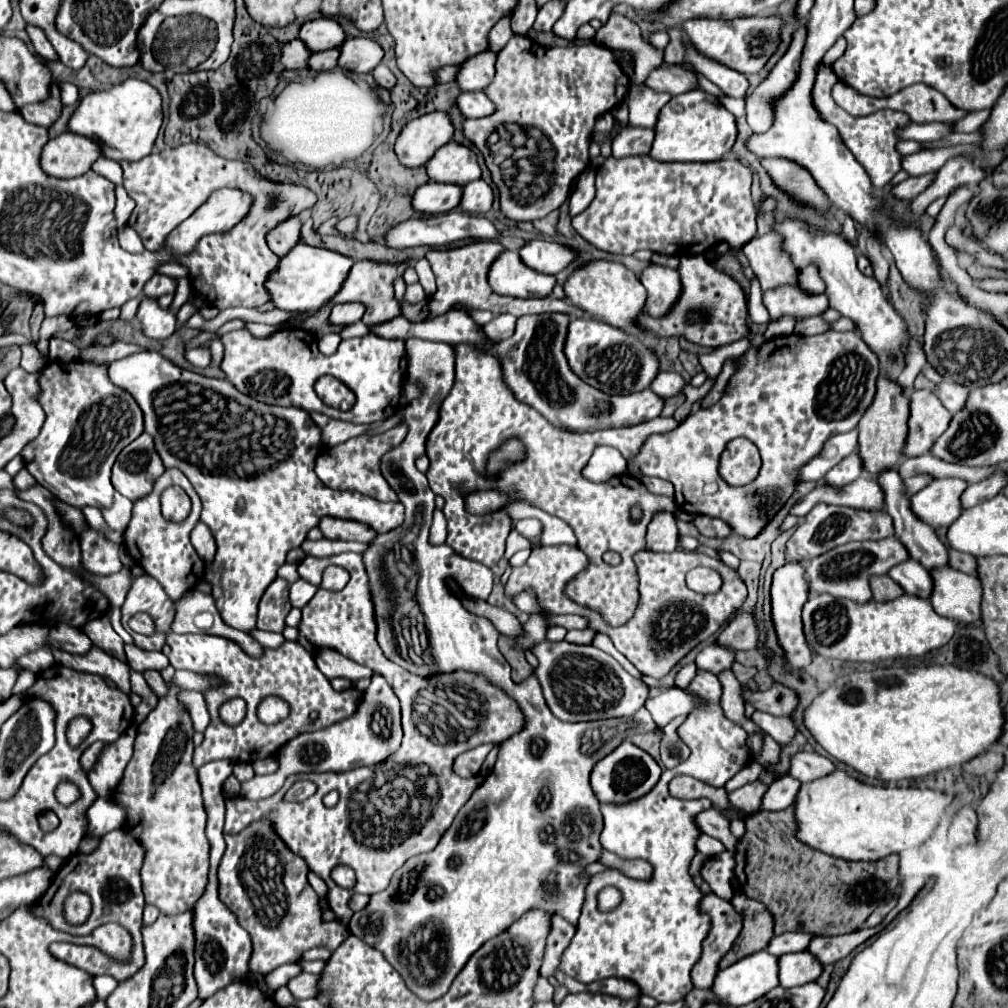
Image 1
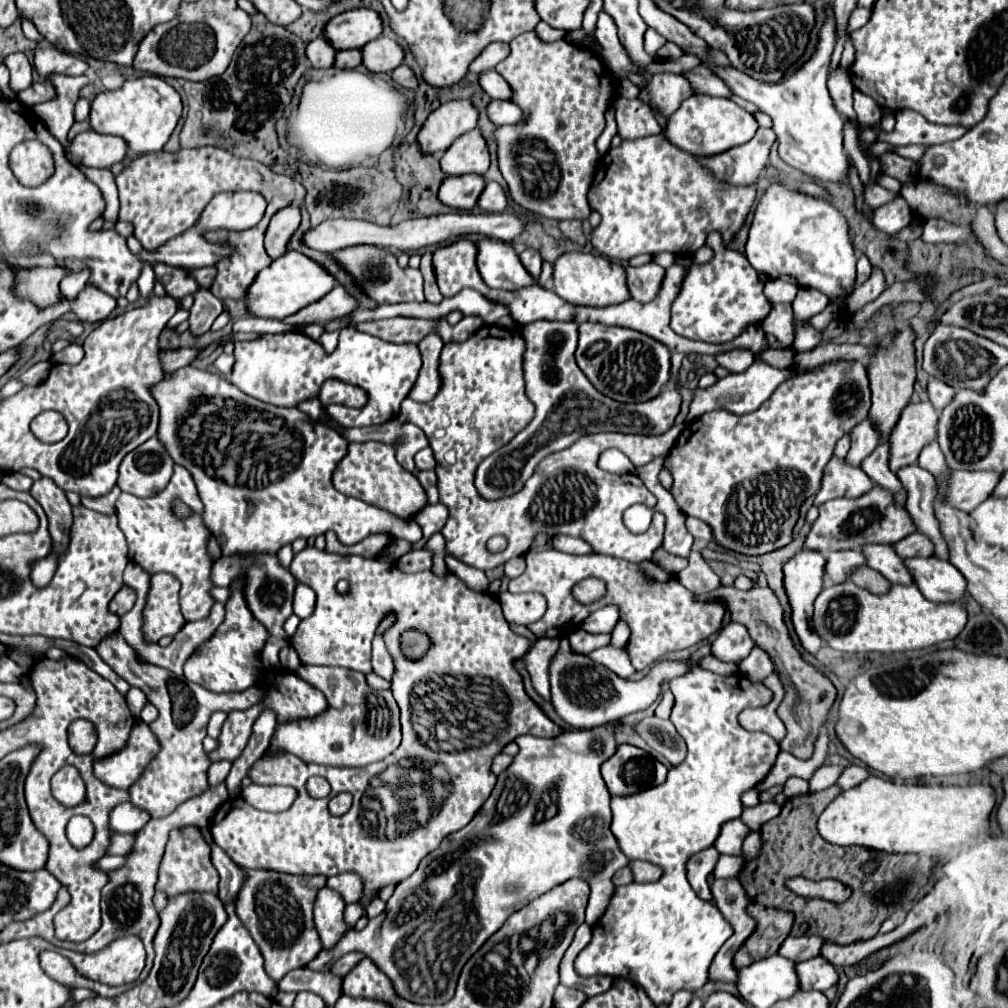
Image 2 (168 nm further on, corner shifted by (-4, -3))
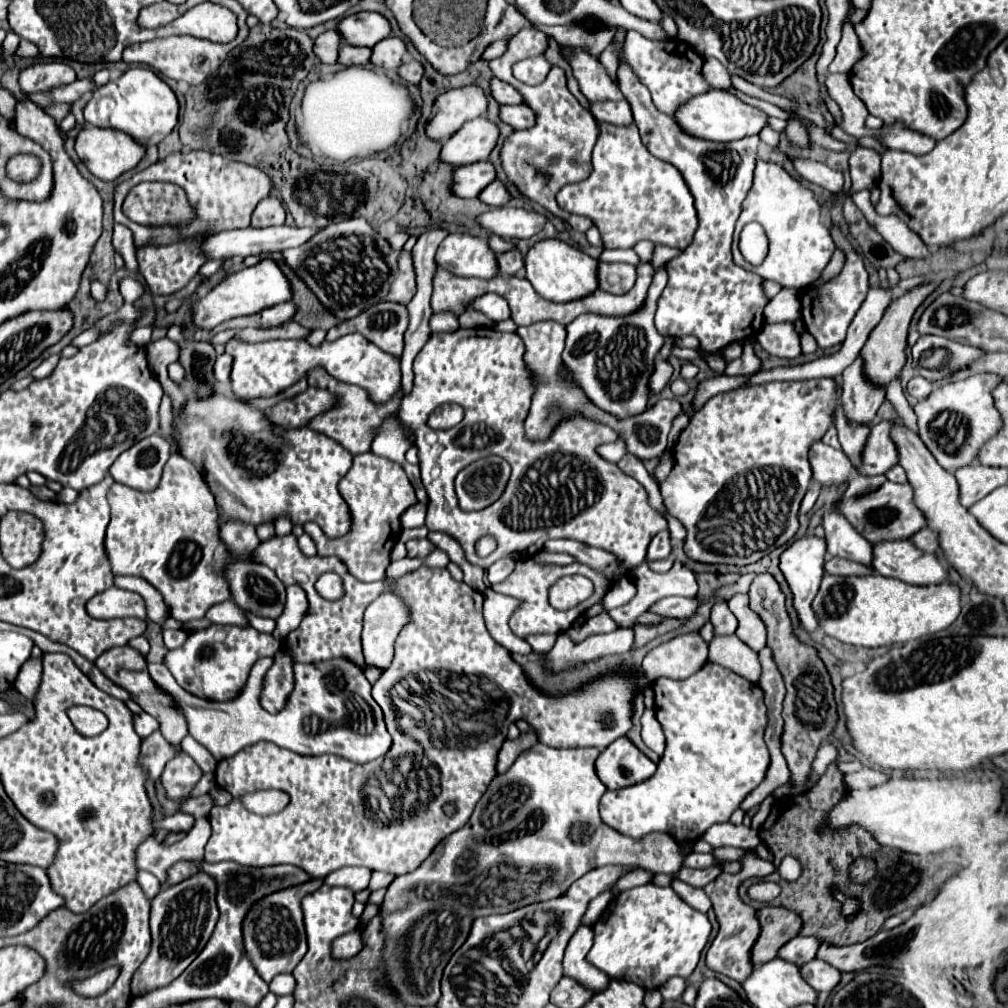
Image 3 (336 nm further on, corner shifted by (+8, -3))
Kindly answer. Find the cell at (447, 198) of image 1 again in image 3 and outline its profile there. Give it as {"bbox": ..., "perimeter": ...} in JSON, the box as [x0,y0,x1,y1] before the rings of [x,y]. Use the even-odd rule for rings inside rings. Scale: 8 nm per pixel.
{"bbox":[450,162,494,198],"perimeter":[[[478,162],[478,164],[466,164],[454,170],[450,192],[458,198],[476,198],[486,184],[494,180],[494,166],[490,162]]]}

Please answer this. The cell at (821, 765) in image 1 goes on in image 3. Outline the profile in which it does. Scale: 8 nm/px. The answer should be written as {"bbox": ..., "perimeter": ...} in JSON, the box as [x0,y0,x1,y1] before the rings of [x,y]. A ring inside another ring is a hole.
{"bbox":[844,768,878,790],"perimeter":[[[862,768],[858,772],[852,774],[844,774],[844,786],[848,790],[858,790],[858,788],[872,788],[878,784],[878,770],[870,770],[870,768]]]}

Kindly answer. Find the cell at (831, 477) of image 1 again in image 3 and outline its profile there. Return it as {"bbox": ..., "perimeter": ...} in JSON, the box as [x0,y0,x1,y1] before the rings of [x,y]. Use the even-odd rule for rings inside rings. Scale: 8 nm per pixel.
{"bbox":[842,358,884,426],"perimeter":[[[858,358],[842,374],[842,410],[846,420],[872,426],[878,406],[884,402],[884,390],[872,386],[862,374],[862,358]]]}

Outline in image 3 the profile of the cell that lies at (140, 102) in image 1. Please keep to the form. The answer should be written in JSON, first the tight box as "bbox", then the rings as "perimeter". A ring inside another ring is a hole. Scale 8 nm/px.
{"bbox":[84,68,178,142],"perimeter":[[[130,68],[118,80],[108,82],[92,92],[84,108],[88,124],[98,128],[116,128],[136,142],[148,142],[154,134],[170,134],[178,122],[178,100],[170,86],[148,68]]]}

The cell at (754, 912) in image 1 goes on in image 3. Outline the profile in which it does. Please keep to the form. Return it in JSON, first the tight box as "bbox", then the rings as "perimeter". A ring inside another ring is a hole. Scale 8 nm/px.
{"bbox":[752,906,802,966],"perimeter":[[[766,906],[756,912],[756,918],[760,922],[760,936],[756,944],[752,946],[752,964],[760,966],[772,958],[776,958],[776,952],[786,940],[794,938],[802,926],[796,912],[790,912],[786,908],[774,908]]]}

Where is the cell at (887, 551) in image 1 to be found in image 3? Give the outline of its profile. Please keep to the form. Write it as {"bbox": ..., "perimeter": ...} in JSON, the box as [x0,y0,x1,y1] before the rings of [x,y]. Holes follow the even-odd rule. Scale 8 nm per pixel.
{"bbox":[910,528,938,552],"perimeter":[[[922,528],[914,536],[910,536],[910,542],[922,552],[936,552],[938,550],[936,536],[934,536],[934,532],[928,532],[928,528]]]}

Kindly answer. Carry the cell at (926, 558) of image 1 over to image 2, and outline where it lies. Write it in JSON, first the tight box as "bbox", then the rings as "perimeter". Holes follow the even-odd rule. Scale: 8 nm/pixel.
{"bbox":[862,440,906,504],"perimeter":[[[880,440],[880,446],[874,448],[874,452],[870,456],[866,456],[866,460],[862,460],[862,470],[882,488],[888,488],[894,498],[896,504],[904,504],[906,502],[906,490],[902,488],[902,482],[898,480],[898,476],[888,468],[888,442]]]}

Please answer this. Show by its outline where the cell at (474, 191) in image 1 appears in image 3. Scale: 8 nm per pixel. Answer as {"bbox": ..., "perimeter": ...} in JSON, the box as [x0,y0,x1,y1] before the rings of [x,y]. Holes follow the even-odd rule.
{"bbox":[478,180,512,206],"perimeter":[[[494,180],[478,194],[478,198],[488,206],[504,206],[512,196],[508,194],[508,190],[504,188],[504,184],[500,180]]]}

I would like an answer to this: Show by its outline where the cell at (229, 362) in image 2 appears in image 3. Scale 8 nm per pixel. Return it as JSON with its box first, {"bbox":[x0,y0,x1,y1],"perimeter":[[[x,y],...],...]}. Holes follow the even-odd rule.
{"bbox":[213,353,234,398],"perimeter":[[[223,353],[216,358],[213,367],[217,389],[220,393],[229,398],[234,397],[230,381],[232,362],[233,358],[229,354]]]}

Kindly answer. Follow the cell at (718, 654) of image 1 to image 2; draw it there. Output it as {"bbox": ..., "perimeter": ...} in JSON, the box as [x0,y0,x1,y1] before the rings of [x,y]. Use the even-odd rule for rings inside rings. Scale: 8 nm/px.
{"bbox":[712,622,754,662],"perimeter":[[[730,622],[722,626],[716,640],[712,642],[712,654],[724,662],[744,660],[754,648],[754,640],[750,638],[744,624]]]}

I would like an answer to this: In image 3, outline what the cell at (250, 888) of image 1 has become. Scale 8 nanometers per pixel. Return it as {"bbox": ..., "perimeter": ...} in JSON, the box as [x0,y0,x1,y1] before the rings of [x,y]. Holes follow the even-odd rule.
{"bbox":[242,880,322,982],"perimeter":[[[308,880],[306,884],[298,884],[292,888],[272,892],[256,900],[252,908],[248,910],[242,922],[244,948],[264,982],[270,982],[278,974],[290,974],[298,966],[298,962],[304,958],[308,944],[306,944],[306,932],[302,924],[300,900],[302,896],[318,890],[320,886],[322,886],[322,880]]]}

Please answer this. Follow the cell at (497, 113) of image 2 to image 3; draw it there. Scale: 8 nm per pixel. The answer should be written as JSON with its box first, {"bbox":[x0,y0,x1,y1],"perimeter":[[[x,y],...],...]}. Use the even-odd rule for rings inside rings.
{"bbox":[500,104,534,130],"perimeter":[[[526,104],[518,106],[500,106],[500,120],[510,124],[514,130],[524,130],[534,126],[534,112]]]}

